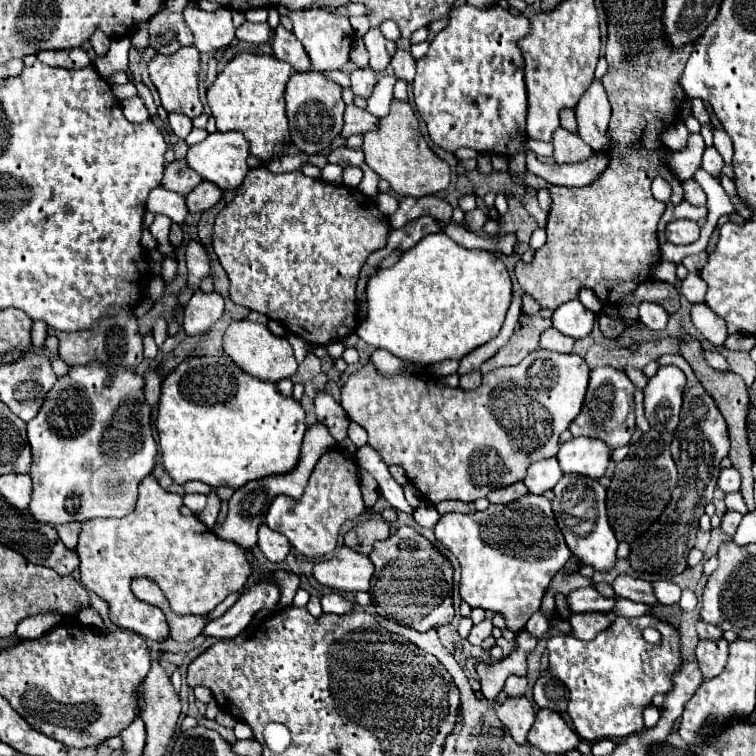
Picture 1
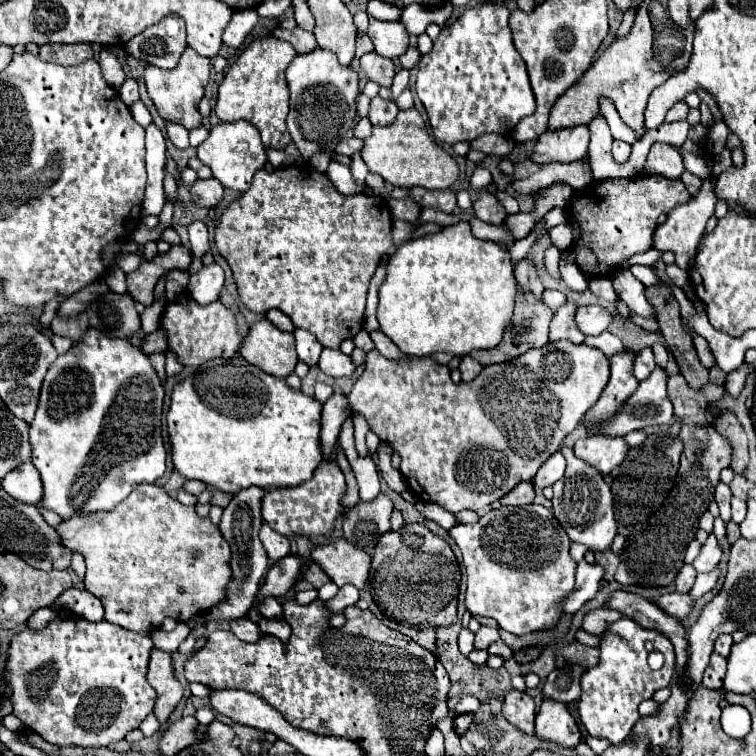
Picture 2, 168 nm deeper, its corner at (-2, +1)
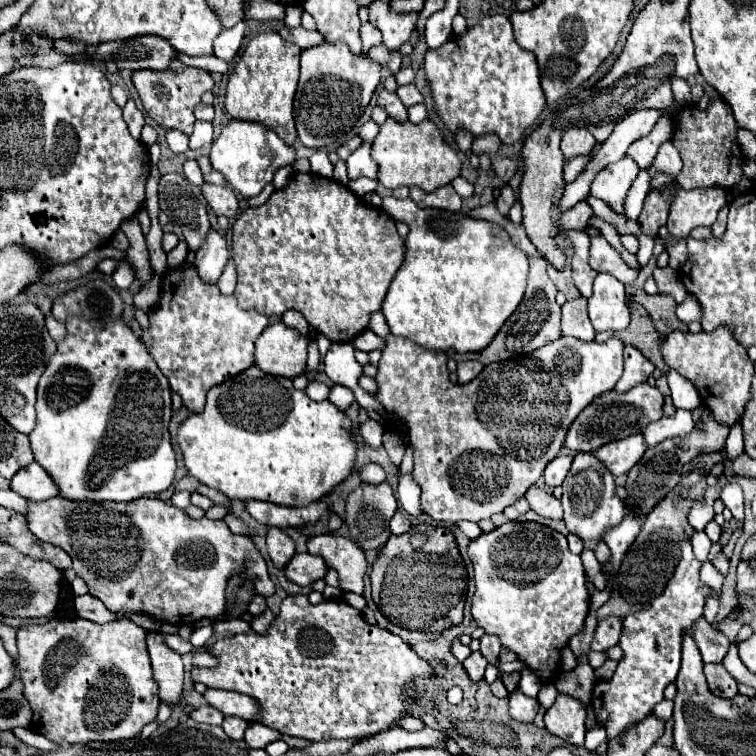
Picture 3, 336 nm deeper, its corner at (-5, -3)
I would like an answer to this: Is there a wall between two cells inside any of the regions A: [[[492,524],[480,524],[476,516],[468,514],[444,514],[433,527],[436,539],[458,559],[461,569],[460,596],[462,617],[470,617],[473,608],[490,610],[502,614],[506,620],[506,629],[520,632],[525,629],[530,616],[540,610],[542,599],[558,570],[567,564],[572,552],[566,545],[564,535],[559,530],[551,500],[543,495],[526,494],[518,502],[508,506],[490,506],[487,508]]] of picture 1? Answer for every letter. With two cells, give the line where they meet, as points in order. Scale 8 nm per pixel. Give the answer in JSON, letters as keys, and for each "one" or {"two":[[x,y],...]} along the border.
{"A":"one"}

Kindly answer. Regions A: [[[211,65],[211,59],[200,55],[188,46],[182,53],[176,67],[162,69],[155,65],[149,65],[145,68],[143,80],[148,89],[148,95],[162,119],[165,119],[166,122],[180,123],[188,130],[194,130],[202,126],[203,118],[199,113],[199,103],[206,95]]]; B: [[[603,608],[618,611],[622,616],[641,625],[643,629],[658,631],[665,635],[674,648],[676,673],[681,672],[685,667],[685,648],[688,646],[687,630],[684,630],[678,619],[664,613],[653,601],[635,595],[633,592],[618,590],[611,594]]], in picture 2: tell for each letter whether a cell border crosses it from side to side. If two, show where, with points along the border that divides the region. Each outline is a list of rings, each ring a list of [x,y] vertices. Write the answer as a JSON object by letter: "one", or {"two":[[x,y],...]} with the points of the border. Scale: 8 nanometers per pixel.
{"A":"one","B":"one"}

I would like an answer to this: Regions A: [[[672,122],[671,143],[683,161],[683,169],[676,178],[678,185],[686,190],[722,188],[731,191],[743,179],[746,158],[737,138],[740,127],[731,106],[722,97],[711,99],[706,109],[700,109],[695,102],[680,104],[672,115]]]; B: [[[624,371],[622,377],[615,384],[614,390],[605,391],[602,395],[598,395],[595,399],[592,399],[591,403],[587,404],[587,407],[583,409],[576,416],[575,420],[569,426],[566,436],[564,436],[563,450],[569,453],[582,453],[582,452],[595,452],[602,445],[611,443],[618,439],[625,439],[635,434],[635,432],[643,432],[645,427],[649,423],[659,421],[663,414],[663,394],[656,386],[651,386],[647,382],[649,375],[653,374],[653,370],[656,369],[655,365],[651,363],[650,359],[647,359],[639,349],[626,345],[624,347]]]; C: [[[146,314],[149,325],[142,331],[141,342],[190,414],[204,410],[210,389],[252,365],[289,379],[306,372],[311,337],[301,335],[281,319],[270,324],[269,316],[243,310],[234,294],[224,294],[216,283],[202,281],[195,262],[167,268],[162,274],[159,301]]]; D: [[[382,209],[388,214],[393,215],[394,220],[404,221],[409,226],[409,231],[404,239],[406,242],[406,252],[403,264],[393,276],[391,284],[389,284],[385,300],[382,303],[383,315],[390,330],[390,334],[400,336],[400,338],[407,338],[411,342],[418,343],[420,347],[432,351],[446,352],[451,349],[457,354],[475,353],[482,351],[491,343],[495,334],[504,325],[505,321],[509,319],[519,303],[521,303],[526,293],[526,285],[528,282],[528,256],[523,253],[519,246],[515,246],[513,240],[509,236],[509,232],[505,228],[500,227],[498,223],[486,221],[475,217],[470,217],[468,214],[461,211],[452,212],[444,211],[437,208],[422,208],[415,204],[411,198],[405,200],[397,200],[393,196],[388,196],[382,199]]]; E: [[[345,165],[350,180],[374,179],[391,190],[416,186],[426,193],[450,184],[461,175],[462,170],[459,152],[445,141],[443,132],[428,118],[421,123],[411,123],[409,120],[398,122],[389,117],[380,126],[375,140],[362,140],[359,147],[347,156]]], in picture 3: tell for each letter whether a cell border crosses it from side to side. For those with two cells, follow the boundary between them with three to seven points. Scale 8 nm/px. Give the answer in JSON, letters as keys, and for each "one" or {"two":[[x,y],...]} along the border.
{"A":"one","B":{"two":[[645,382],[635,384],[624,392],[614,391]]},"C":{"two":[[269,323],[255,340],[255,364]]},"D":"one","E":{"two":[[372,142],[371,155],[377,164],[378,179]]}}

